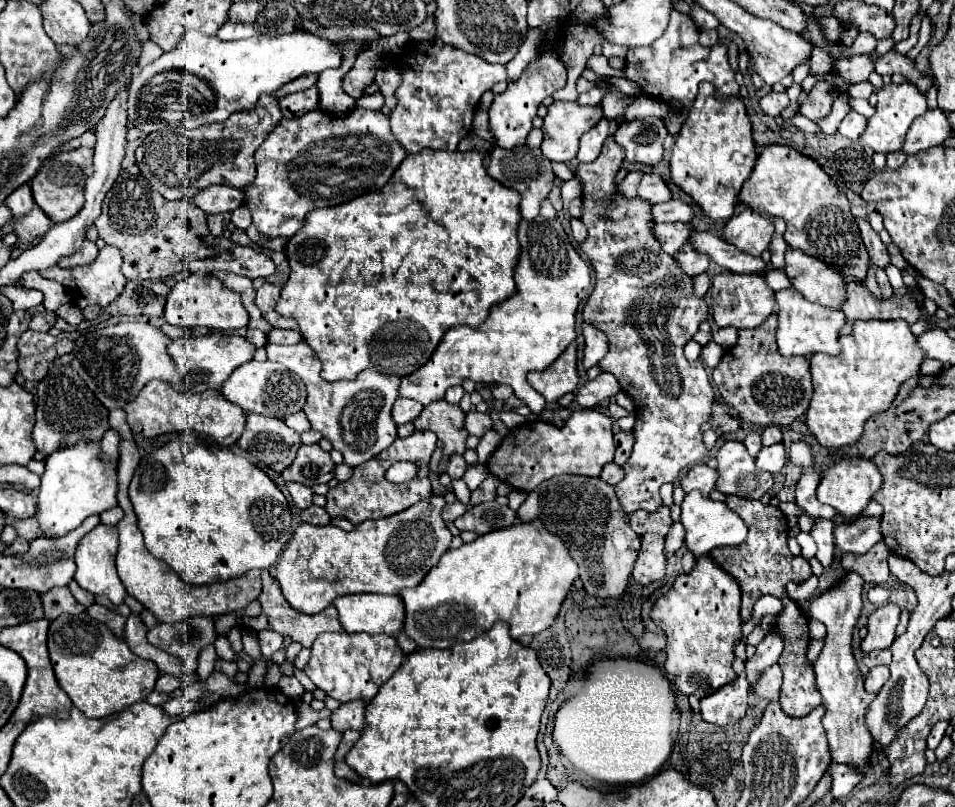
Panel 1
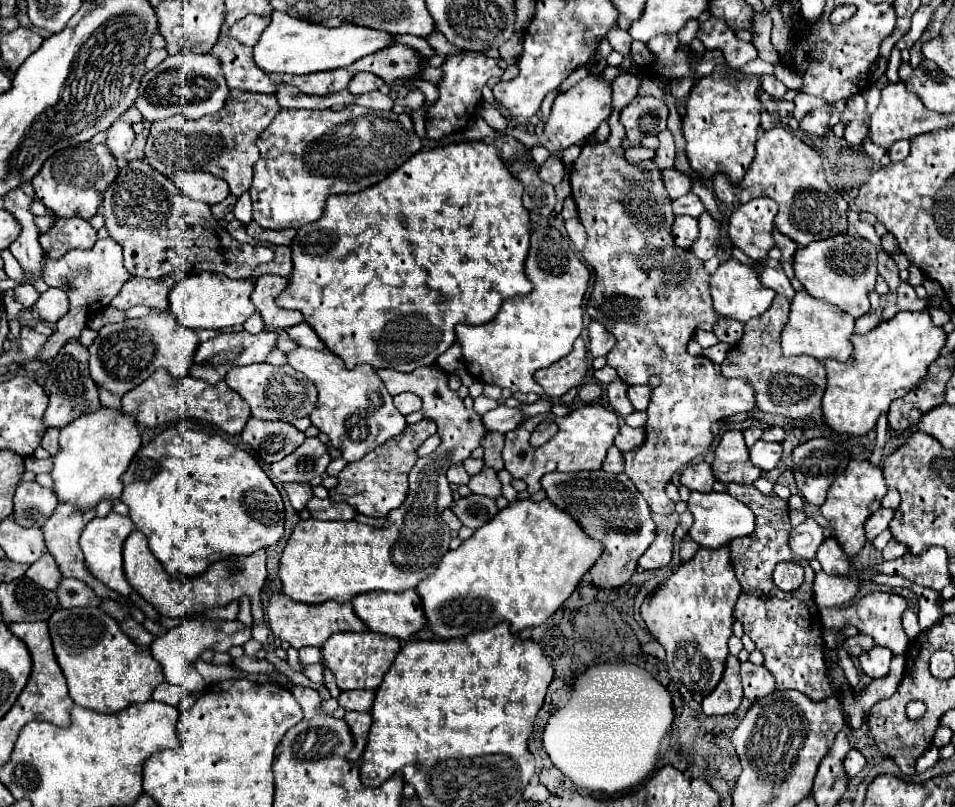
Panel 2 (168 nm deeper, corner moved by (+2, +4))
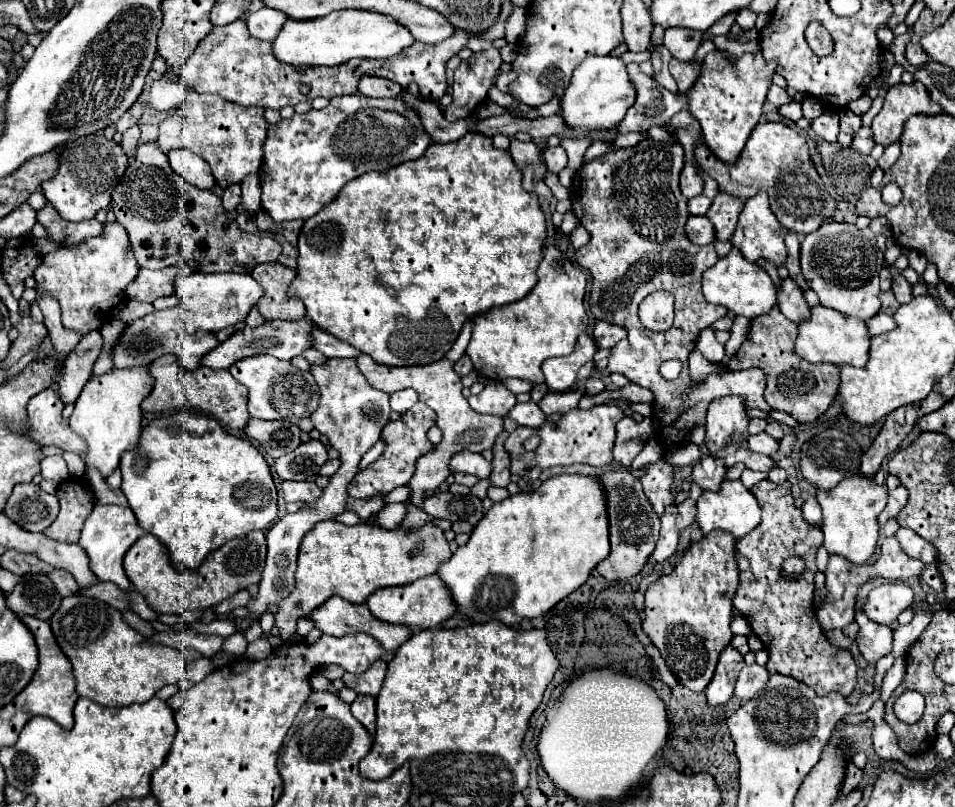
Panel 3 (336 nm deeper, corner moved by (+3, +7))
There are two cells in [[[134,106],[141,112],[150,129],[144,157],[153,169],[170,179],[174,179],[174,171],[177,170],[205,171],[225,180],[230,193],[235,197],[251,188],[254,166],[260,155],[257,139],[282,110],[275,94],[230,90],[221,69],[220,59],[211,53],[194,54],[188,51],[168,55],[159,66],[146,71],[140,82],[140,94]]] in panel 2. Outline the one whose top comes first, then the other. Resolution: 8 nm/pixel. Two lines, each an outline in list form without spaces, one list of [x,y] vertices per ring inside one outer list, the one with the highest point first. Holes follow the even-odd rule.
[[[184,51],[177,55],[168,55],[159,66],[146,71],[134,106],[141,112],[147,124],[179,114],[197,119],[221,110],[229,92],[230,87],[225,81],[220,59],[211,53],[194,54]]]
[[[230,90],[224,106],[215,114],[197,119],[179,114],[148,124],[150,132],[144,157],[167,178],[174,179],[177,170],[205,171],[225,180],[233,196],[241,196],[251,188],[254,166],[260,155],[257,139],[280,110],[275,94]]]

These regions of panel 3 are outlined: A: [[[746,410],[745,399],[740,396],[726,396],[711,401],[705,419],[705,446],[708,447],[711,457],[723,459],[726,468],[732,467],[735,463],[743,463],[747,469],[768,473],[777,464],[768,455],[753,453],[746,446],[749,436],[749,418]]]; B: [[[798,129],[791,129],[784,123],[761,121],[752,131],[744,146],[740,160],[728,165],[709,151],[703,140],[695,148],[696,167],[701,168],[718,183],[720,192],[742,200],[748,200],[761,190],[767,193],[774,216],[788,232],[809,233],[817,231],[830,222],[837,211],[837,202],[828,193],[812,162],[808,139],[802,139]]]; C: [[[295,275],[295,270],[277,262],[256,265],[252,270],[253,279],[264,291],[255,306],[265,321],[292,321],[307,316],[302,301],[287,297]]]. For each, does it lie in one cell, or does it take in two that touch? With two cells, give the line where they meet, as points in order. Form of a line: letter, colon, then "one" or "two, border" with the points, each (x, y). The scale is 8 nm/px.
A: one
B: one
C: one

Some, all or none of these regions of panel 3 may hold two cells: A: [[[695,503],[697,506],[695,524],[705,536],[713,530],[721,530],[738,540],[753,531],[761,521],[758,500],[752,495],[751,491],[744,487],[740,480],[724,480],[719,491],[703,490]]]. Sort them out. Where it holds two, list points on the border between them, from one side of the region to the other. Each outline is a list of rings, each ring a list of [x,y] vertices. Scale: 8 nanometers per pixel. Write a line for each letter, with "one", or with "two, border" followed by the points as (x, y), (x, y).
A: one

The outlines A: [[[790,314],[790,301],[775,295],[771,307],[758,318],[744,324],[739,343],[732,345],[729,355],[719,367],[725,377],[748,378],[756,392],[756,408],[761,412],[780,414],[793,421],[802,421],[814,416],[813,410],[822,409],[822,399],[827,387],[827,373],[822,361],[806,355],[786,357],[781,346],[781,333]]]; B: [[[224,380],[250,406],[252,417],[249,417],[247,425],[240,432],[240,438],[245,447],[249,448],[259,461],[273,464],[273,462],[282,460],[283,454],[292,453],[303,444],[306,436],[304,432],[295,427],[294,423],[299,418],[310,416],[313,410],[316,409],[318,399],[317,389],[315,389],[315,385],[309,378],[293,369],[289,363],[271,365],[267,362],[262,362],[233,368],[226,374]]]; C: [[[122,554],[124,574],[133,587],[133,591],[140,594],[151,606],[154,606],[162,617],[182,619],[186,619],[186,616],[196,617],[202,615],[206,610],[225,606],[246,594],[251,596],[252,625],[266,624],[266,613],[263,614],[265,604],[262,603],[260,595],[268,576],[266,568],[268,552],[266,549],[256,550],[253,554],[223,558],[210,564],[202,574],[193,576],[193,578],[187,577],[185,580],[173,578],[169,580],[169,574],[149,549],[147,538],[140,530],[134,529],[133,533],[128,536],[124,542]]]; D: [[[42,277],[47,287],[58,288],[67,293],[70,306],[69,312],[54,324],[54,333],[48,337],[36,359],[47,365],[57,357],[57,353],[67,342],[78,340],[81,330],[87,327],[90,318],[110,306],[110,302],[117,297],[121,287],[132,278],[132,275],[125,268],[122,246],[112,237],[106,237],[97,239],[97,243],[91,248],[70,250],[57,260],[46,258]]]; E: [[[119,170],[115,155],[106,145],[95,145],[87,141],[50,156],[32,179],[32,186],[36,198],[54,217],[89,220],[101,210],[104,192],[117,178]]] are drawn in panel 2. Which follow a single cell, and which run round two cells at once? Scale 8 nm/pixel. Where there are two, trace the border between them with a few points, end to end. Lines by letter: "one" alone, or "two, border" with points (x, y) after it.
A: one
B: two, border (252, 417), (258, 417), (262, 420), (287, 421), (293, 424)
C: one
D: one
E: one

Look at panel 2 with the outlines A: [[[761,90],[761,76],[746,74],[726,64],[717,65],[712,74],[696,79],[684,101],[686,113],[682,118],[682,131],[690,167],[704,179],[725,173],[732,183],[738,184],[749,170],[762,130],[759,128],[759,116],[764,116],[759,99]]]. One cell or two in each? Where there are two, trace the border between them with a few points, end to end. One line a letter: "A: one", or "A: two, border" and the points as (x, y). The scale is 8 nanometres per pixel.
A: one

